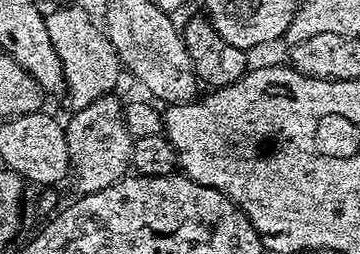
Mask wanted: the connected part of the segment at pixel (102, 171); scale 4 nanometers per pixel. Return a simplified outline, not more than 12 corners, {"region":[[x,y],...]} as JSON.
{"region":[[109,94],[64,133],[81,193],[132,168],[126,108]]}

